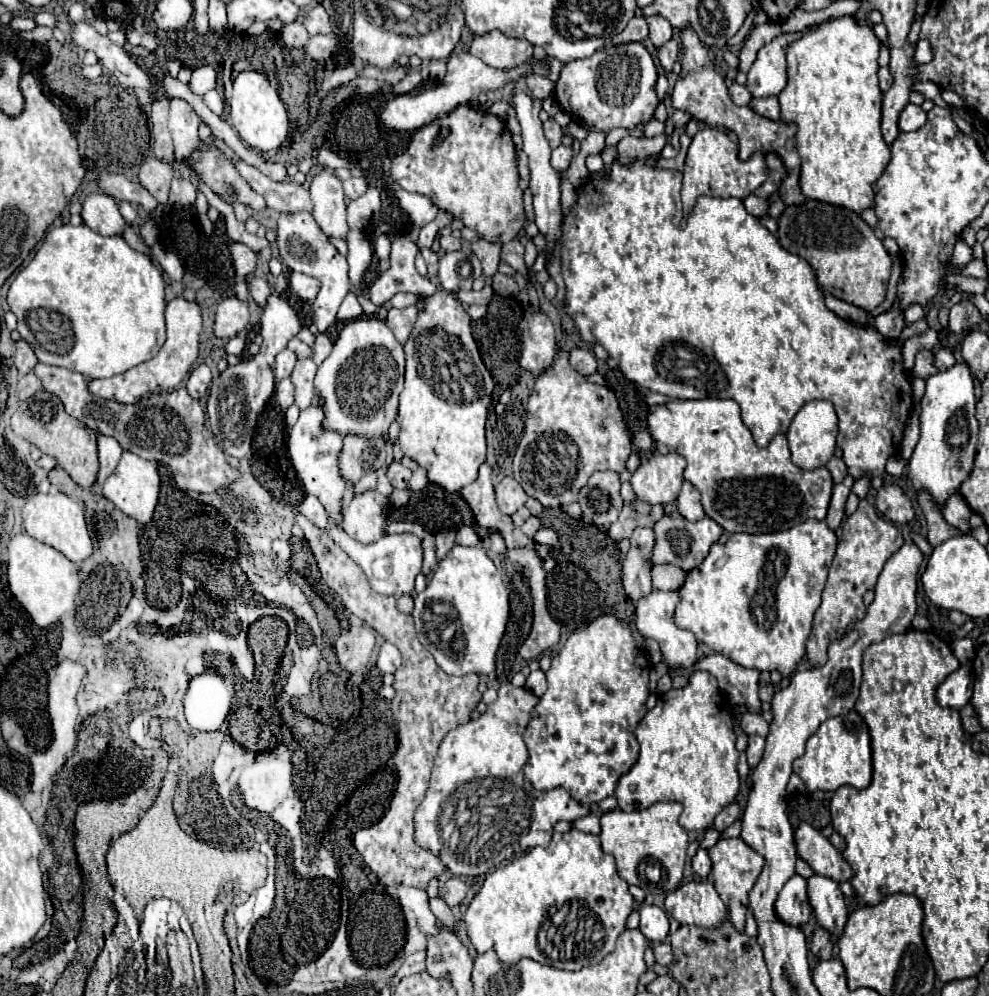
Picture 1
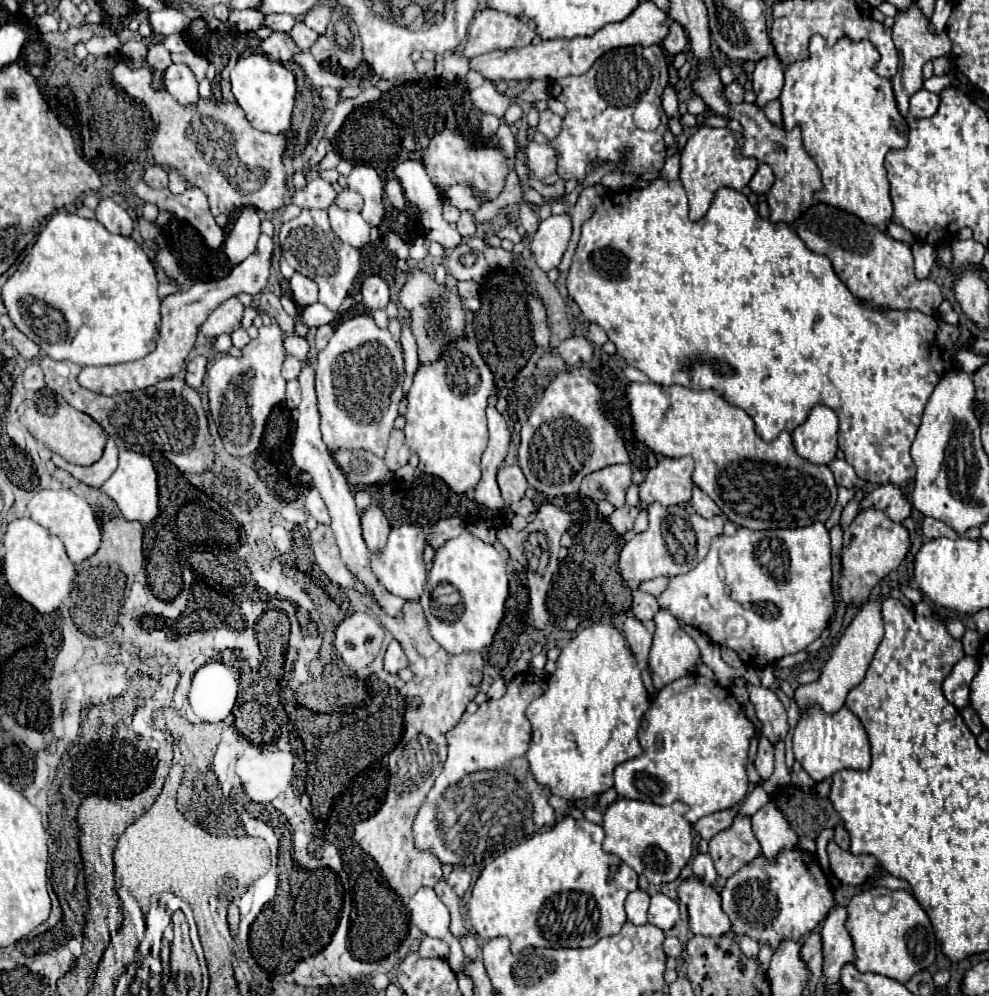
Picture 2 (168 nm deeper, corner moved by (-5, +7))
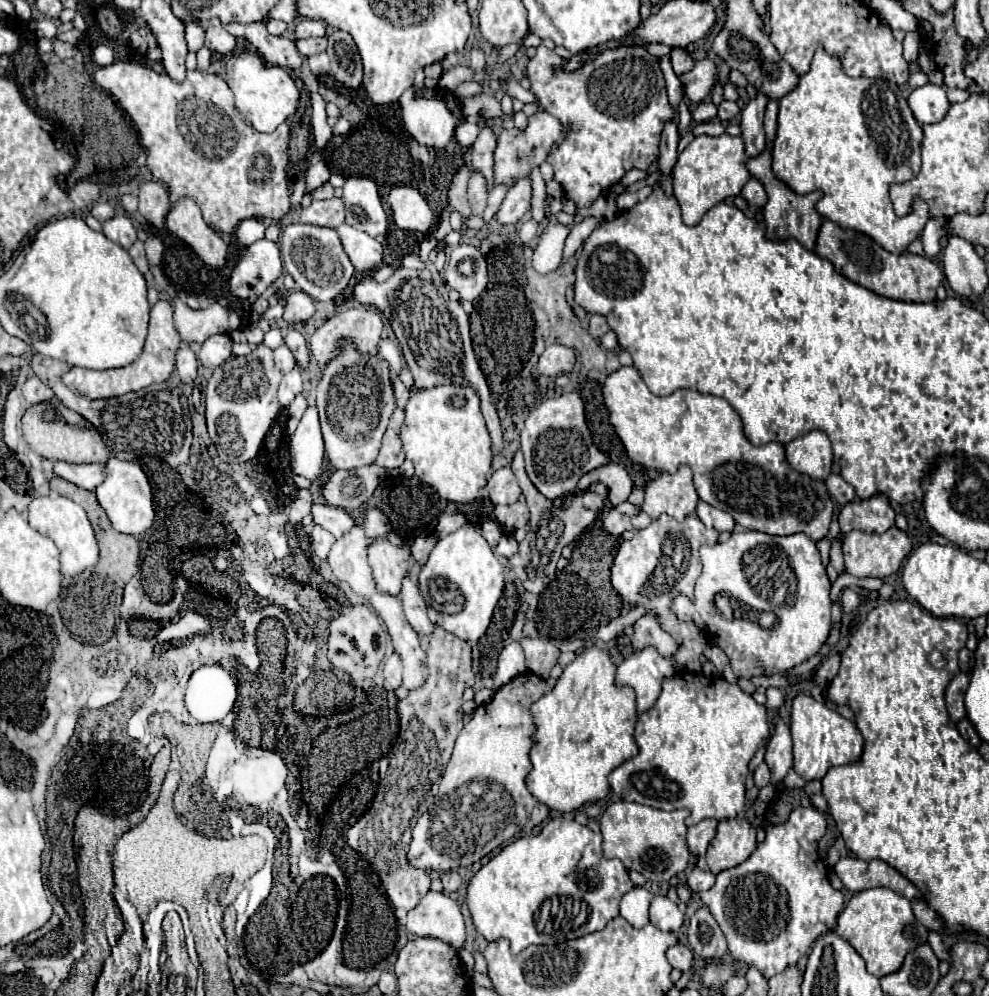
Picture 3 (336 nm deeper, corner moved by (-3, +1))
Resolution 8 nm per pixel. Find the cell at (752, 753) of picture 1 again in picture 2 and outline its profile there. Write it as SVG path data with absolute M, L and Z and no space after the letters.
M762 738L758 744L758 756L756 756L754 766L756 766L758 774L762 776L762 780L766 780L774 770L774 748L766 738Z

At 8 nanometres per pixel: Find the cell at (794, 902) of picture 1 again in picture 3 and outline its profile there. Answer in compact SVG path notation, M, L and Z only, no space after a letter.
M808 806L796 808L790 818L778 826L766 828L762 818L758 818L758 822L766 830L766 840L758 844L756 852L746 862L720 872L716 884L708 892L702 892L700 898L720 924L720 930L728 940L730 956L738 962L754 964L764 978L772 978L788 964L796 964L818 936L836 926L836 918L844 908L844 896L830 886L826 866L816 852L816 840L826 832L826 818L822 812Z

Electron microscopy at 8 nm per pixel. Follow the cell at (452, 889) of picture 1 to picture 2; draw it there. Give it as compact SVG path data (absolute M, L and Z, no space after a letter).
M454 868L454 870L450 872L450 876L446 878L446 882L454 888L454 892L456 892L458 896L464 896L464 892L466 892L468 886L470 886L470 874L468 874L466 870L462 870L462 868Z

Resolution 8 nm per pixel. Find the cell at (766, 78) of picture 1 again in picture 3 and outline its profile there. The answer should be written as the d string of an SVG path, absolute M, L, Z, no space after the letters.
M758 92L756 98L750 100L750 104L742 110L742 118L740 118L740 128L742 128L742 138L746 142L746 154L748 156L756 156L764 150L766 146L766 138L764 138L764 110L768 104L768 96Z

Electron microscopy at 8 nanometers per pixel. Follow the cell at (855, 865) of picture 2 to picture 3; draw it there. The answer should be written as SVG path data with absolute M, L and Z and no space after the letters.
M848 856L848 858L840 858L836 862L834 872L842 880L844 888L848 888L850 892L886 886L886 888L894 890L896 894L902 894L908 900L912 900L916 896L922 898L922 894L910 880L906 880L900 872L896 872L892 866L888 866L882 860L866 862L866 860Z

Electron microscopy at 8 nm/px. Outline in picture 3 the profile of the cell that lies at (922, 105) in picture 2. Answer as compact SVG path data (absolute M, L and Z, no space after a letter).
M926 84L922 88L916 88L910 94L908 104L914 112L914 118L918 118L918 124L922 126L940 122L946 116L948 106L950 106L946 92L936 84Z

